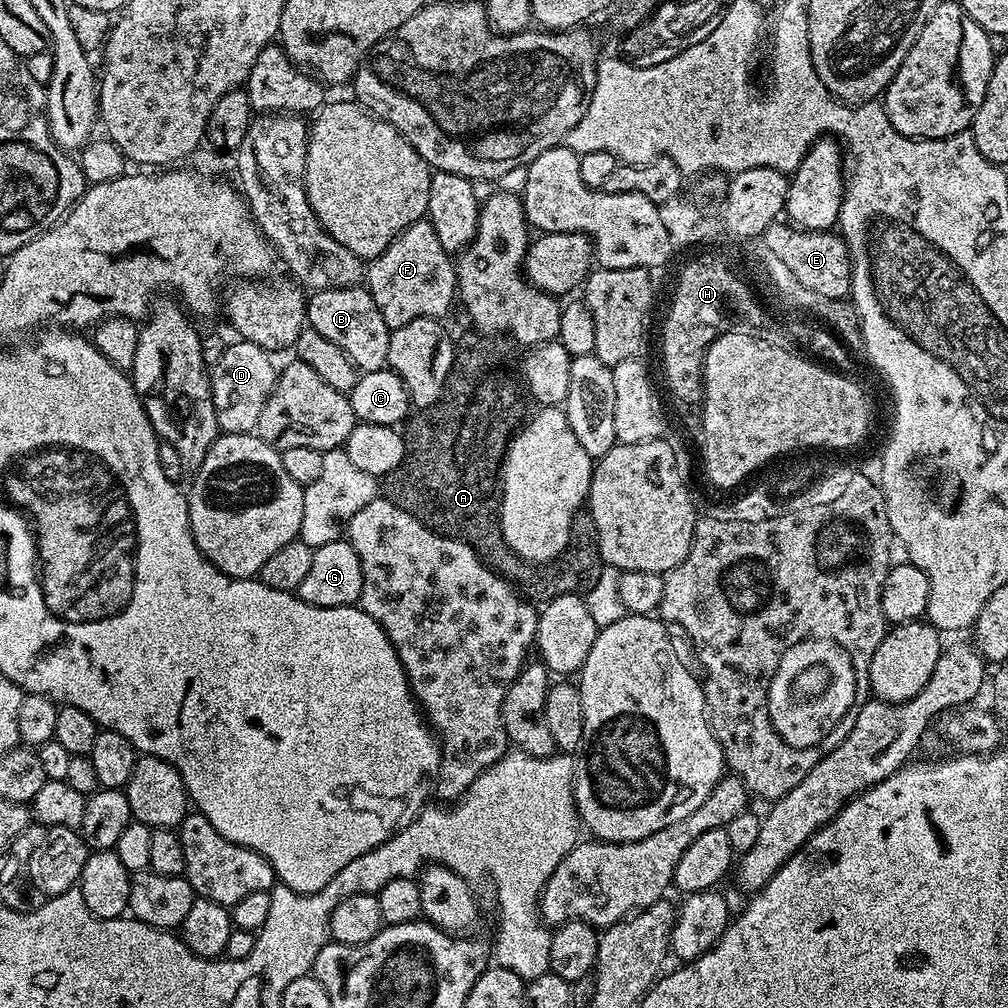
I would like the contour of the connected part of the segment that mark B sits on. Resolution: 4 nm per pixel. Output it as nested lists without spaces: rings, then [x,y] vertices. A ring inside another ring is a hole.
[[[367,287],[321,288],[313,291],[306,300],[306,324],[318,330],[322,338],[334,342],[334,346],[341,347],[346,358],[350,358],[361,373],[373,372],[388,363],[390,330],[378,306],[374,306],[374,298]]]

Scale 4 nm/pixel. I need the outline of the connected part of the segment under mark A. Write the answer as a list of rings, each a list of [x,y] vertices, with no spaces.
[[[468,330],[461,340],[459,337],[455,341],[455,345],[454,362],[440,400],[434,402],[434,406],[413,411],[403,425],[404,457],[386,477],[387,499],[393,500],[402,510],[406,510],[406,514],[422,522],[422,526],[426,526],[431,532],[470,545],[480,555],[480,561],[485,566],[503,576],[529,602],[547,602],[559,596],[587,593],[598,582],[599,574],[605,566],[598,550],[598,534],[591,512],[577,512],[574,542],[566,546],[561,556],[545,564],[529,564],[504,541],[500,526],[500,473],[508,445],[518,425],[525,419],[524,400],[526,401],[521,377],[512,373],[513,345],[503,335],[475,330]]]

